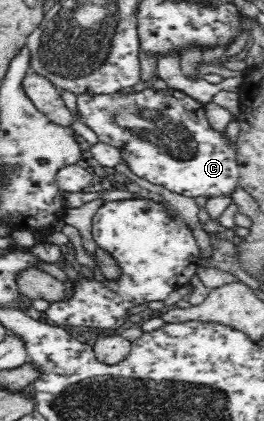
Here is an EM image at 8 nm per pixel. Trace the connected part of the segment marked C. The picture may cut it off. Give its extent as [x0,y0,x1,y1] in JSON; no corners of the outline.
[77,87,240,200]

